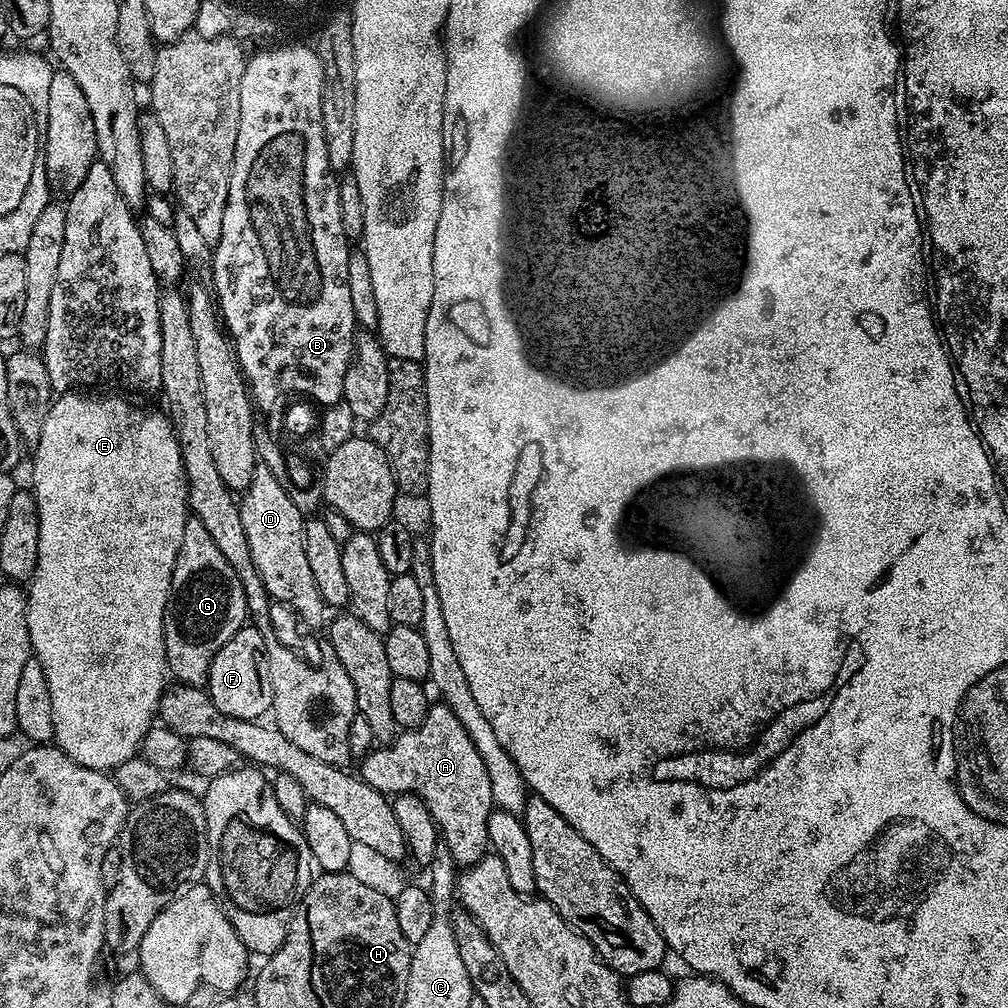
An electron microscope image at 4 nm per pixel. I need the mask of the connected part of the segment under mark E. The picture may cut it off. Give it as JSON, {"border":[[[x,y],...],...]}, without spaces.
{"border":[[[76,390],[57,395],[46,414],[46,422],[42,422],[42,434],[34,446],[36,457],[32,460],[32,485],[30,485],[30,491],[36,497],[36,505],[38,506],[38,566],[34,570],[30,583],[27,585],[26,595],[28,597],[28,625],[30,626],[32,651],[34,658],[42,666],[42,670],[46,674],[46,682],[50,686],[50,706],[54,714],[54,734],[52,735],[52,740],[55,747],[62,749],[67,756],[74,758],[74,762],[78,762],[90,770],[108,772],[116,769],[126,762],[127,759],[134,759],[138,756],[143,739],[146,738],[147,732],[153,728],[154,721],[157,719],[160,711],[160,699],[166,691],[164,676],[167,677],[169,675],[166,642],[164,641],[164,615],[168,605],[168,595],[172,589],[174,562],[178,558],[178,546],[182,546],[182,533],[186,530],[186,522],[190,519],[190,509],[188,507],[188,479],[186,478],[186,470],[182,462],[182,450],[176,437],[173,421],[163,411],[161,411],[162,413],[151,412],[148,408],[139,408],[138,405],[131,404],[130,401],[123,400],[120,396],[96,395],[100,394],[81,394]]]}

